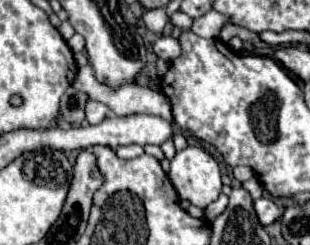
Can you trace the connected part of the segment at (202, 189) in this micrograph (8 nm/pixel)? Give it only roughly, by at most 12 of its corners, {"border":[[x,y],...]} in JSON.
{"border":[[200,146],[176,152],[168,178],[200,208],[222,190],[218,162]]}

